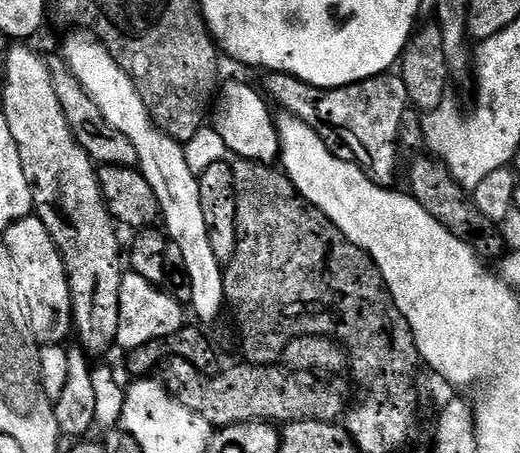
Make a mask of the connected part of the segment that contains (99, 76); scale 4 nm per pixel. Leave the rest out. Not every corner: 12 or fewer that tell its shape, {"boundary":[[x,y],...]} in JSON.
{"boundary":[[87,32],[69,72],[134,144],[201,323],[225,309],[200,179],[150,116],[132,77]]}

